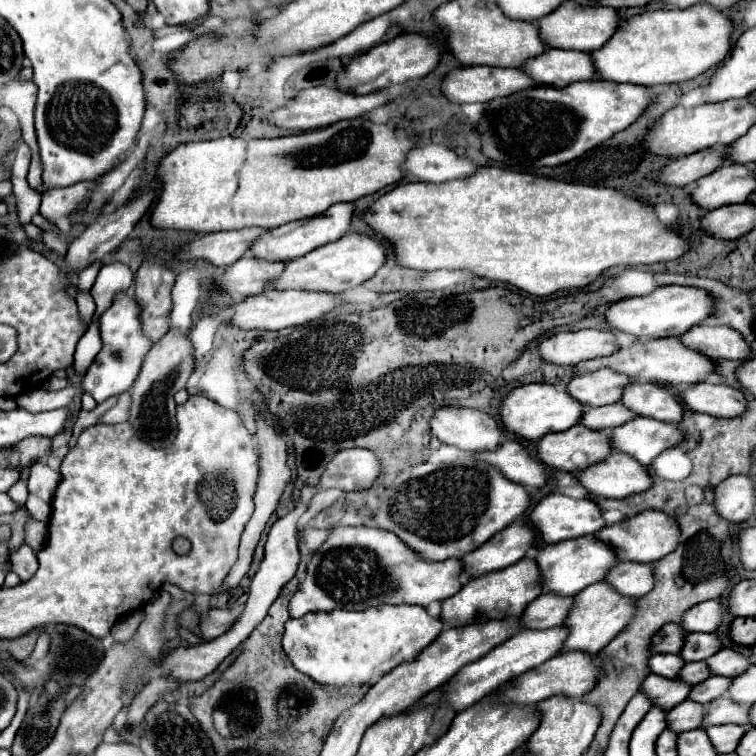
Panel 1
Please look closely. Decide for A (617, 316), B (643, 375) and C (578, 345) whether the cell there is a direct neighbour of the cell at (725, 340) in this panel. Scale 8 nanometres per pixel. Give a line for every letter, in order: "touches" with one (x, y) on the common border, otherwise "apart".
A: touches (690, 327)
B: touches (696, 351)
C: apart

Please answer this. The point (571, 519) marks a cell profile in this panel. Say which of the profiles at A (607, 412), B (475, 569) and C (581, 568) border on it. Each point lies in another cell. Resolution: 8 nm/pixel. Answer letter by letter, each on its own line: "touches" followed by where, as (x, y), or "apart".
A: apart
B: touches (535, 529)
C: touches (569, 538)

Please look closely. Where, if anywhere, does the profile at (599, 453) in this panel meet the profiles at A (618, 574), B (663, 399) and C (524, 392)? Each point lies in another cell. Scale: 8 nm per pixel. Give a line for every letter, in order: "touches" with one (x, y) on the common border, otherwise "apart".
A: apart
B: apart
C: touches (559, 431)

